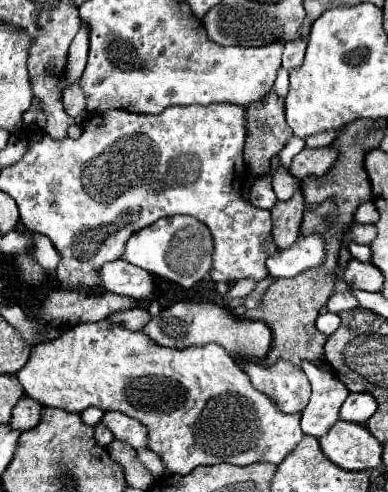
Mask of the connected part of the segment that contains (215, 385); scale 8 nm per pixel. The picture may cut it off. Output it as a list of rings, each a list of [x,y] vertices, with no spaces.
[[[110,320],[78,324],[52,342],[40,342],[32,348],[30,360],[16,378],[24,394],[44,406],[62,408],[66,412],[82,412],[88,406],[96,406],[140,420],[148,428],[148,448],[162,458],[170,474],[186,476],[196,466],[222,462],[236,466],[248,466],[254,462],[280,464],[302,440],[300,414],[280,412],[266,394],[250,384],[246,372],[222,346],[206,344],[172,350],[158,346],[142,332],[126,330]]]

